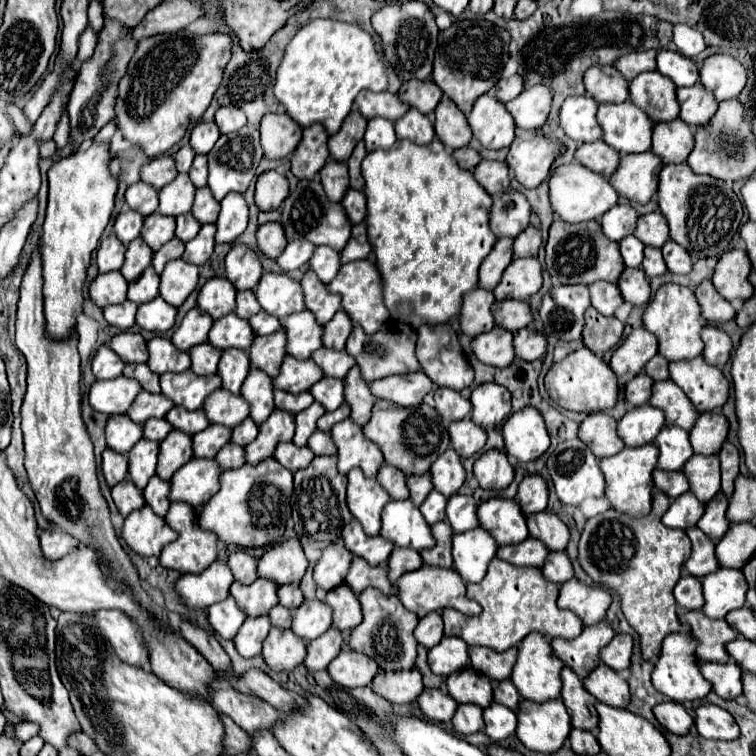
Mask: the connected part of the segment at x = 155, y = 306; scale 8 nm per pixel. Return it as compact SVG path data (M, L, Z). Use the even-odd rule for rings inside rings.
M155 297L149 303L139 305L137 311L137 325L145 331L155 331L155 333L165 333L175 325L177 309L173 305L167 305L163 297Z

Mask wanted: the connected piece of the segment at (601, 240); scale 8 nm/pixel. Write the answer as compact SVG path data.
M553 221L545 249L547 249L547 257L545 257L547 271L551 273L553 279L557 279L563 285L575 285L575 283L591 285L599 279L617 283L619 275L625 269L619 253L619 245L603 233L597 221L585 221L585 223Z

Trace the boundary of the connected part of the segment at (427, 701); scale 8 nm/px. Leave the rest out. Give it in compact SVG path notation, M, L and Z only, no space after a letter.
M425 689L417 697L417 703L421 711L427 715L427 719L441 721L441 723L449 723L457 709L457 703L453 701L453 697L447 695L447 691L443 689Z

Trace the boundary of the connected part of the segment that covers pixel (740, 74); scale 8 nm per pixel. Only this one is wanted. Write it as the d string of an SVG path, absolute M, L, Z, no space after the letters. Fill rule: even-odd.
M717 53L705 59L701 67L701 83L715 93L717 101L733 99L747 83L747 69L733 55Z

